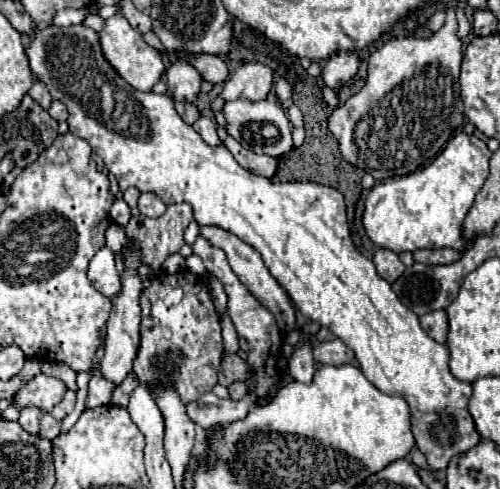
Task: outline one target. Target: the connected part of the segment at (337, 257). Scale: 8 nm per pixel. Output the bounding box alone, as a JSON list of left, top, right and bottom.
[25,25,481,471]

